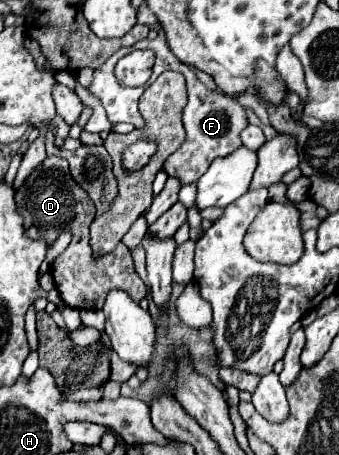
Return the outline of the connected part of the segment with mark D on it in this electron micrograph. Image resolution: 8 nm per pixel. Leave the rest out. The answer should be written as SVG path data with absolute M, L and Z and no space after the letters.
M46 156L42 164L38 164L32 174L24 180L24 184L16 190L16 208L24 218L24 232L28 238L46 238L48 248L58 240L62 230L72 232L72 242L66 252L54 258L50 266L50 274L54 278L54 286L58 288L66 306L72 308L92 308L100 310L110 288L126 290L136 302L140 302L148 290L142 278L134 270L134 262L130 250L120 242L110 254L94 256L90 246L90 222L94 218L94 202L88 192L70 176L68 162L62 156Z

